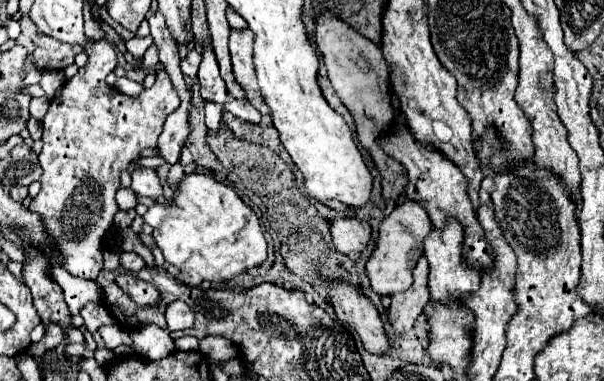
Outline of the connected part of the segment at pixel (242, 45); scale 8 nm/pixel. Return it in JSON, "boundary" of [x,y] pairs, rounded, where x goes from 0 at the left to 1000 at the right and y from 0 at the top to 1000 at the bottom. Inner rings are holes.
{"boundary":[[[412,73],[402,79],[382,79],[379,94],[379,136],[382,136],[382,163],[386,163],[386,194],[389,210],[399,220],[399,231],[409,247],[409,262],[432,294],[445,299],[445,283],[429,241],[425,226],[425,199],[422,199],[422,173],[419,173],[419,89]]]}

